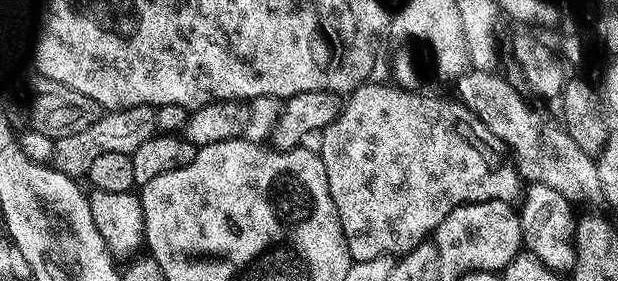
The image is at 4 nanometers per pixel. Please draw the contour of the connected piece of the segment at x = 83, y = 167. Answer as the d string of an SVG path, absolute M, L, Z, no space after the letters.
M139 105L129 109L114 109L105 112L86 131L78 131L74 135L55 138L52 147L51 164L58 171L73 179L83 178L90 171L90 163L98 159L98 155L106 155L106 151L122 151L131 155L146 143L146 139L156 136L156 109L151 105Z

